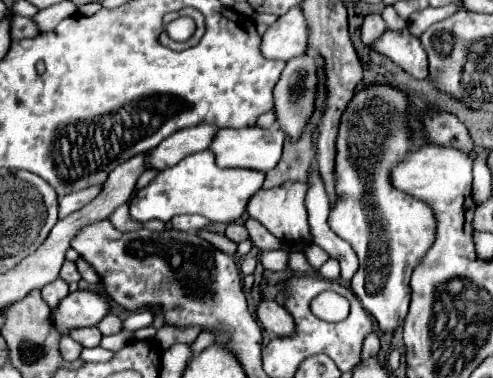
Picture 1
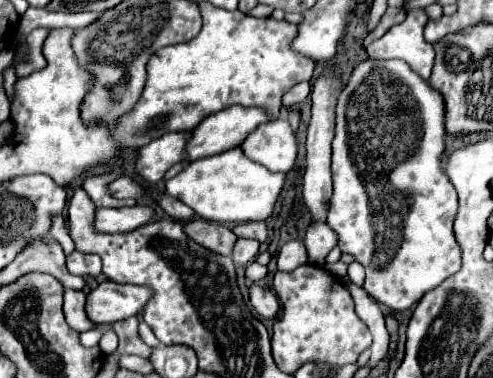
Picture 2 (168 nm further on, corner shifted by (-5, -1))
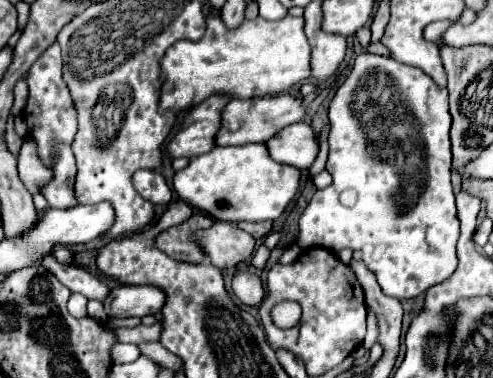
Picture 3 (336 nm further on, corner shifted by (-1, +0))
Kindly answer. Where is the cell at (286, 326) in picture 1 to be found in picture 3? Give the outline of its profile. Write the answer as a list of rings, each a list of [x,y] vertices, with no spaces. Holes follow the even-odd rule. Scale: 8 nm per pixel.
[[[237,272],[233,276],[231,290],[247,306],[259,306],[265,296],[265,290],[261,286],[261,278],[251,272]]]

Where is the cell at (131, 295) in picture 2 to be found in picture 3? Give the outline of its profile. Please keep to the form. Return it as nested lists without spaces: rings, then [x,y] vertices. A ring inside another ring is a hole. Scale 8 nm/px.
[[[119,286],[119,292],[113,292],[105,300],[105,310],[109,316],[143,318],[147,314],[157,314],[165,306],[165,292],[157,286]]]

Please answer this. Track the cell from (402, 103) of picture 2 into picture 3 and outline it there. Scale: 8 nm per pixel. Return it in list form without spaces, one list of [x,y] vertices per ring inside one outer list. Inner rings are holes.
[[[363,52],[361,56],[357,56],[351,74],[347,76],[347,80],[341,84],[341,88],[337,90],[337,94],[331,100],[329,106],[329,122],[331,122],[331,132],[329,132],[329,160],[327,160],[327,172],[333,176],[333,184],[317,190],[315,196],[311,198],[307,210],[303,212],[301,220],[299,220],[299,238],[297,244],[307,250],[313,246],[323,246],[329,250],[343,250],[343,248],[351,248],[351,250],[361,250],[363,252],[363,262],[367,264],[367,268],[377,276],[377,282],[381,286],[381,290],[385,292],[385,296],[403,300],[403,298],[417,298],[419,294],[423,294],[427,288],[447,280],[455,268],[457,268],[457,252],[455,252],[455,244],[459,238],[459,220],[455,216],[455,196],[453,196],[453,188],[451,188],[451,142],[449,142],[449,126],[451,126],[451,114],[447,108],[447,90],[439,88],[429,76],[425,76],[425,72],[421,72],[415,66],[409,64],[401,64],[389,56],[377,56],[371,52]]]

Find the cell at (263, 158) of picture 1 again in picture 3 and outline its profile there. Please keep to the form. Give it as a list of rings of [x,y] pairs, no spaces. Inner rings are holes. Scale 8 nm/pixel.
[[[305,122],[283,128],[267,142],[267,146],[273,160],[279,160],[281,164],[291,164],[299,170],[311,168],[319,152],[317,132],[311,128],[311,124]]]

